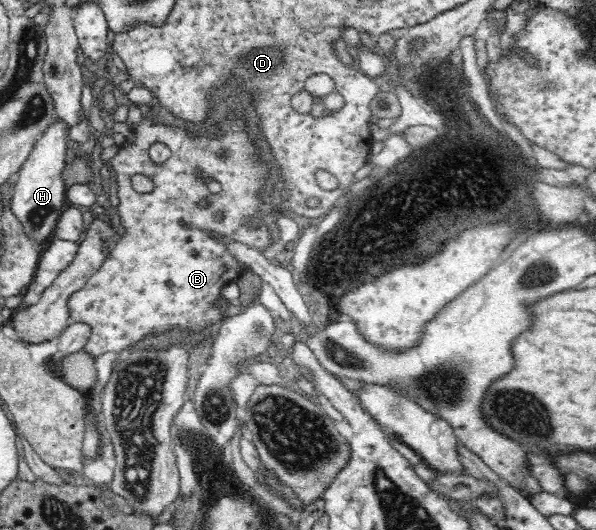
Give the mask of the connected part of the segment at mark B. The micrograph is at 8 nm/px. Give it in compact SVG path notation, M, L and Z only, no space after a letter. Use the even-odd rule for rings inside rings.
M234 113L234 117L230 119L230 121L224 121L224 123L220 123L221 129L217 130L216 134L219 137L215 139L206 137L204 135L188 135L181 129L172 129L172 127L167 126L154 126L150 120L144 119L142 123L136 128L136 132L134 132L136 136L136 140L132 145L128 146L125 144L123 140L120 139L120 151L117 153L115 157L112 157L111 164L116 171L116 179L118 181L118 197L119 204L117 205L118 211L120 213L120 219L122 220L122 224L125 228L125 233L122 235L122 241L118 241L118 245L114 245L114 251L112 251L112 257L100 267L100 271L96 273L91 279L90 282L86 283L84 289L82 291L76 293L76 295L72 295L70 297L70 308L72 308L72 321L82 320L84 322L88 322L90 326L92 326L92 337L88 339L88 343L86 343L83 348L86 352L91 353L93 356L98 357L102 354L108 352L120 352L124 351L124 349L129 349L130 345L136 343L140 339L146 337L146 335L150 333L160 333L160 331L164 331L164 329L180 329L180 331L184 331L184 329L190 329L191 332L195 333L200 329L204 329L204 327L208 327L210 323L212 324L218 319L222 313L224 313L224 298L222 296L221 289L226 286L228 283L232 281L232 279L236 279L238 275L240 275L240 271L242 271L242 265L238 263L236 260L232 259L229 256L229 253L221 246L218 245L215 241L212 241L209 237L206 237L201 232L202 228L212 229L214 231L218 231L220 233L228 234L228 236L246 244L250 244L252 246L256 246L258 248L268 247L270 245L270 231L266 228L265 225L259 226L256 229L252 229L252 224L247 224L252 215L255 212L258 212L260 208L259 201L259 191L260 184L263 184L263 176L267 176L266 166L263 165L262 161L255 161L255 151L252 150L251 140L247 137L245 131L247 129L247 125L244 124L244 115L240 113ZM154 143L164 143L168 149L170 149L170 155L168 155L168 159L166 159L163 163L156 164L150 160L149 149L151 145ZM135 173L143 173L148 175L155 183L155 189L150 194L139 194L132 188L130 184L130 177ZM210 183L219 183L223 187L223 192L218 196L214 196L214 205L208 209L208 211L199 211L195 206L195 201L198 198L201 198L204 195L212 195L210 194L208 185ZM179 221L188 221L196 224L196 229L192 229L192 231L188 231L183 227L178 225Z

